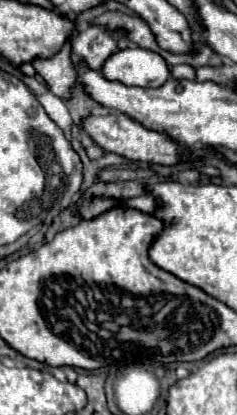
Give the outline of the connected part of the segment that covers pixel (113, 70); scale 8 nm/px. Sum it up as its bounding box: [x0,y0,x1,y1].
[101,48,171,88]

